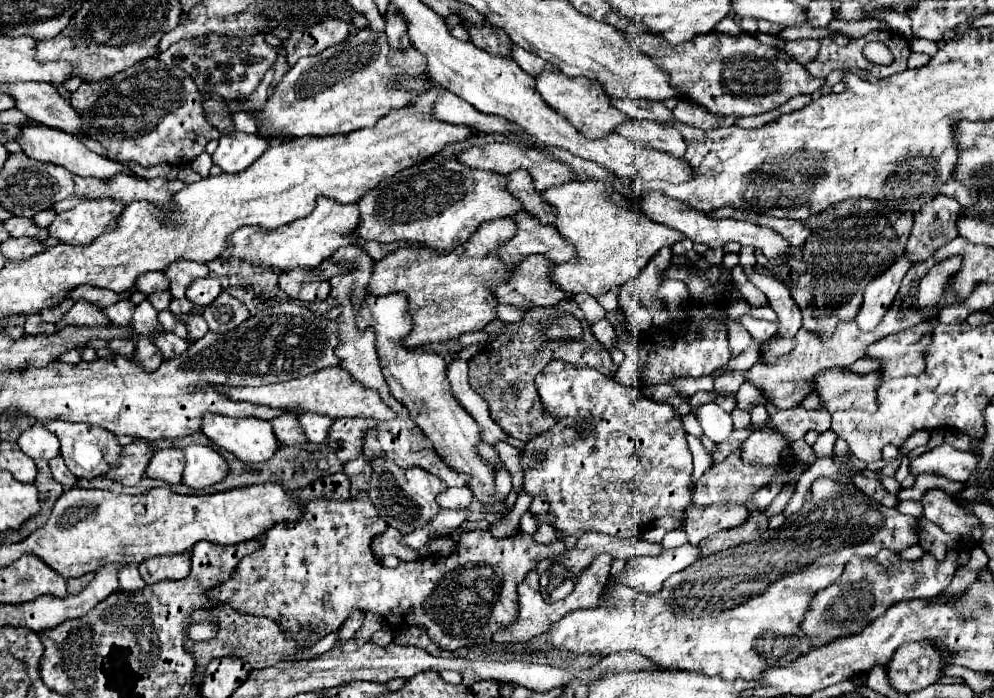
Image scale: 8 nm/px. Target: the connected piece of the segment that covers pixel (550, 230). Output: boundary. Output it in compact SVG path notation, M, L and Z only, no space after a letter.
M525 210L517 212L513 218L517 222L517 234L499 248L499 256L507 262L519 264L531 254L541 254L557 264L573 262L573 258L577 258L573 244L569 244L555 226L541 224Z

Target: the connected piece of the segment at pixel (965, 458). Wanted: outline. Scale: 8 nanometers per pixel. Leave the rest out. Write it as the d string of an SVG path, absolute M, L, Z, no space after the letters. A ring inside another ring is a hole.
M941 444L911 462L911 474L939 474L949 480L965 482L977 470L977 454L961 452L949 444Z

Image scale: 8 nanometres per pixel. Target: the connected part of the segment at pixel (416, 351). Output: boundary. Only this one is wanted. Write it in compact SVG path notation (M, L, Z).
M391 292L391 294L387 294L387 296L365 296L363 298L363 302L361 302L361 308L359 308L359 312L357 312L357 316L355 316L357 320L355 320L355 324L357 324L357 328L361 330L361 332L365 332L365 328L373 328L375 330L375 336L377 336L377 356L379 356L379 360L381 360L381 368L383 368L383 376L387 378L387 384L389 384L389 388L391 388L391 394L399 400L399 402L403 402L403 406L411 412L411 416L413 416L413 420L419 424L419 428L425 432L425 436L433 442L433 448L437 450L437 454L441 456L441 460L451 468L451 470L455 470L455 472L463 472L463 474L469 474L471 476L471 482L469 482L469 490L473 492L473 496L481 502L481 504L489 504L489 510L485 510L485 512L491 512L491 514L501 514L501 516L505 516L507 512L509 512L509 508L505 506L505 500L491 500L491 496L493 496L493 492L495 492L495 470L485 462L485 460L481 460L481 456L477 454L477 444L481 444L481 426L469 416L469 412L465 412L465 408L455 400L455 396L453 396L453 390L449 388L449 380L447 380L447 362L443 360L443 356L439 356L439 354L435 354L433 350L425 350L425 348L405 348L403 344L401 344L401 340L413 330L413 320L411 320L411 314L409 314L409 302L407 302L407 296L405 296L405 292Z

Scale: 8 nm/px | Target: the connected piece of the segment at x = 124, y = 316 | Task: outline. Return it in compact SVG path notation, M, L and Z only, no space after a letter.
M119 300L115 304L111 304L109 308L103 310L107 314L107 318L111 320L111 324L117 326L127 326L131 322L131 316L135 312L135 304L131 300Z

